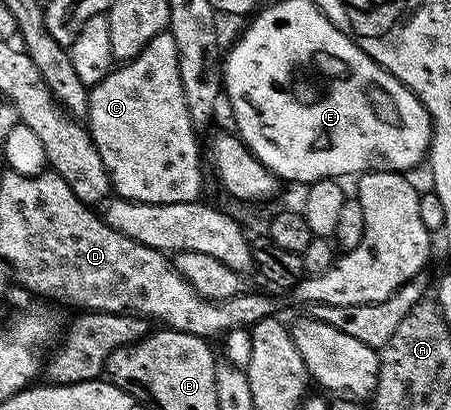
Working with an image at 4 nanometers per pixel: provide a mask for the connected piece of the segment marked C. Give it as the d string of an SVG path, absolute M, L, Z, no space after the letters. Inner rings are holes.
M169 30L156 34L148 46L136 58L119 63L103 80L90 88L90 105L86 111L88 131L104 166L110 175L113 191L123 200L135 200L145 204L175 204L176 202L192 202L199 199L202 192L202 156L198 153L198 140L192 118L188 114L188 102L184 102L184 86L180 82L180 58L176 50L176 38L172 38Z

